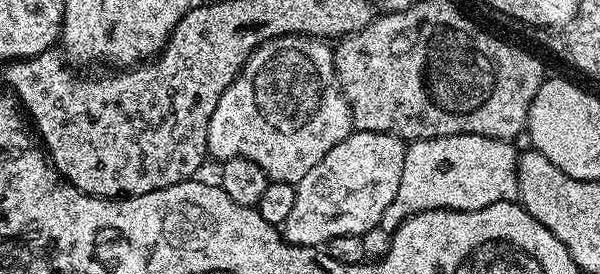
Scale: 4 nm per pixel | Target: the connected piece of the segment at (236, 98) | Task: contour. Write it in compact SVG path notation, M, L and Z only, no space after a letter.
M306 34L272 38L270 42L264 42L261 47L253 51L253 55L246 60L245 66L239 72L237 79L230 84L227 92L223 92L223 96L219 96L219 104L215 104L215 113L211 115L211 128L207 128L209 154L212 157L217 157L217 160L247 158L255 164L259 164L259 168L263 168L265 175L274 182L295 184L299 180L303 180L303 176L307 176L307 172L311 172L311 168L315 168L315 164L319 164L319 160L323 160L323 156L327 156L327 152L331 152L331 148L335 148L335 144L342 142L355 129L351 108L347 104L347 100L341 95L341 85L337 83L337 71L333 68L333 52L334 47L326 39L312 38Z

